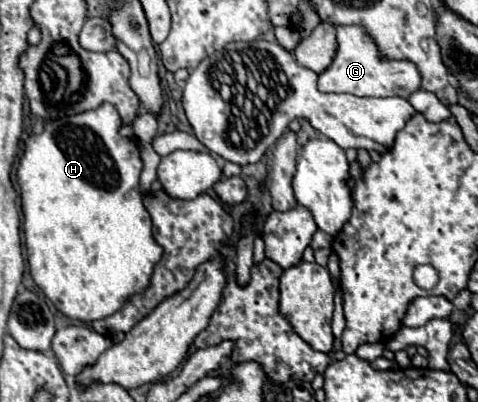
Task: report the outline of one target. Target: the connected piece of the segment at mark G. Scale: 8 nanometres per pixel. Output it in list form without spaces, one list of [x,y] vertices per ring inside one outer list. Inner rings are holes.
[[[337,26],[337,52],[331,62],[331,66],[319,74],[319,90],[321,92],[349,92],[355,96],[401,96],[409,98],[421,84],[421,76],[411,62],[385,62],[379,58],[377,46],[373,40],[365,34],[361,26]]]

